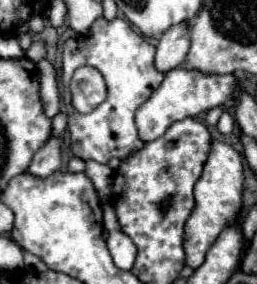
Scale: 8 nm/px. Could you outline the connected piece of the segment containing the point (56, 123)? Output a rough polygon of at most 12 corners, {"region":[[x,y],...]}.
{"region":[[68,115],[52,117],[52,135],[36,151],[28,173],[60,169]]}

